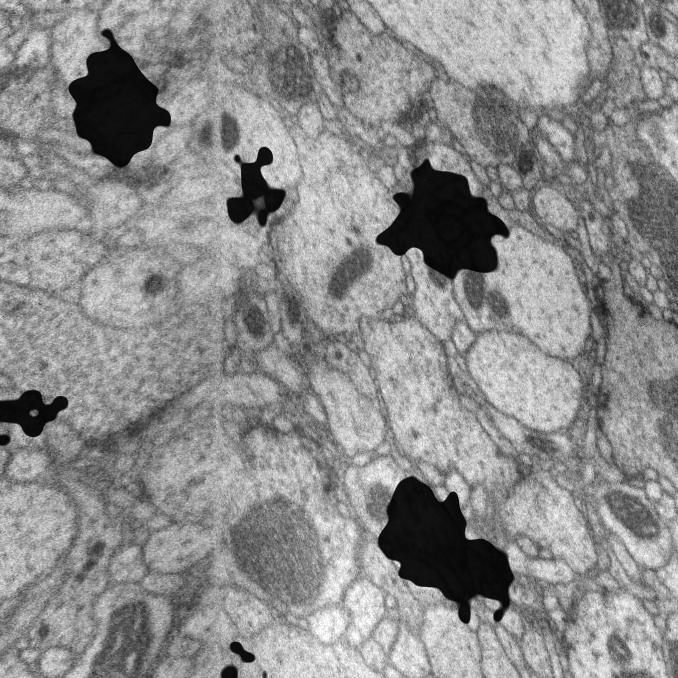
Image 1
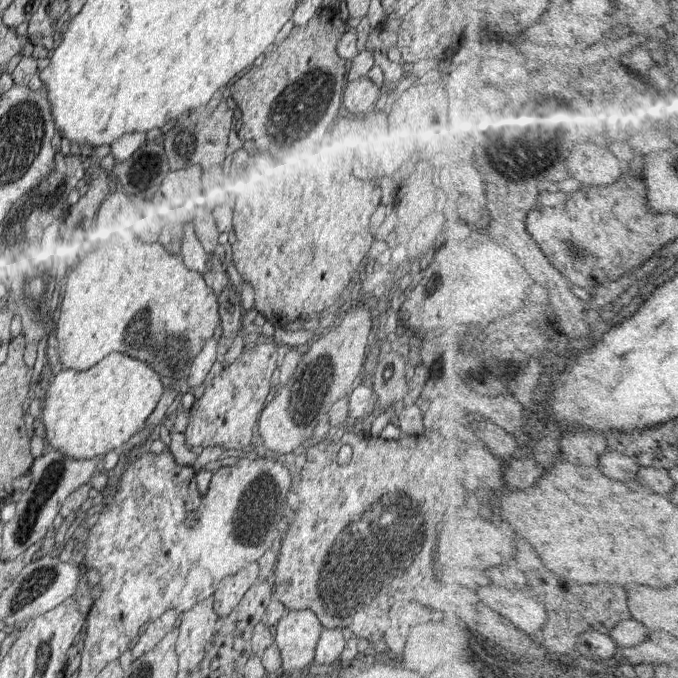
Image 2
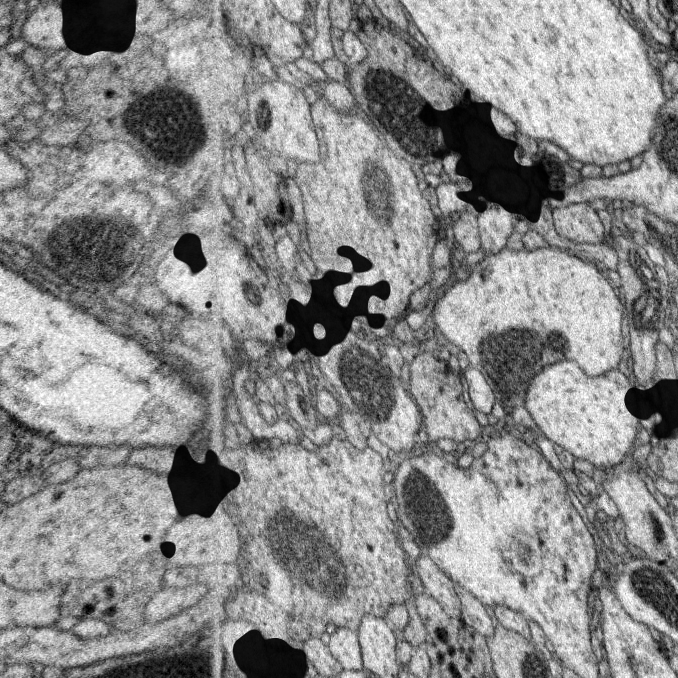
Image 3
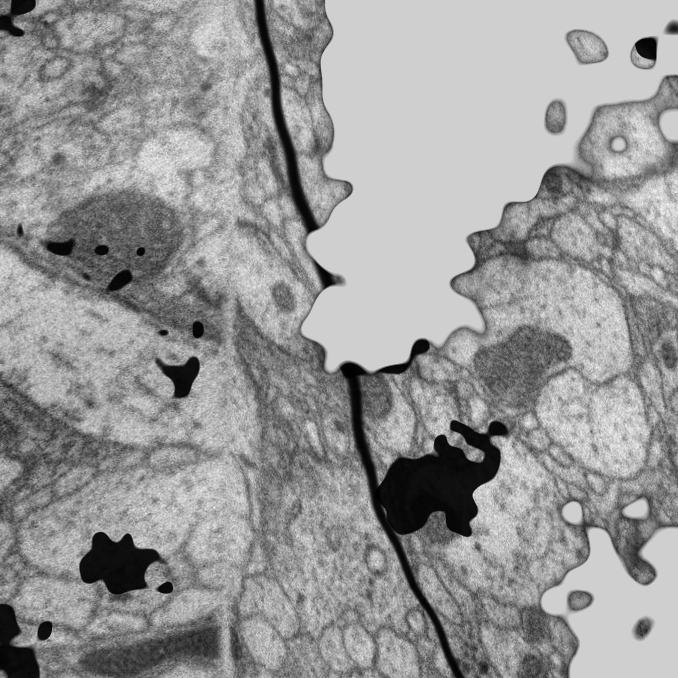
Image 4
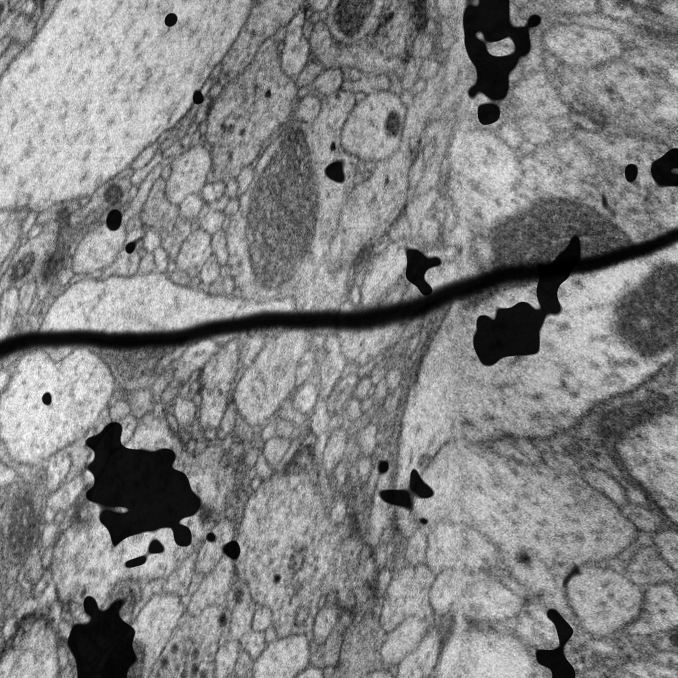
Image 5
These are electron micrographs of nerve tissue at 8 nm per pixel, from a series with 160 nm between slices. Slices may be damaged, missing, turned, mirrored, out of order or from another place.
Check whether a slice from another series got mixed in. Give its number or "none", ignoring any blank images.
none

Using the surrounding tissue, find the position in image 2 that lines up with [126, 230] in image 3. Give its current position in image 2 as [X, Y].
[541, 232]

